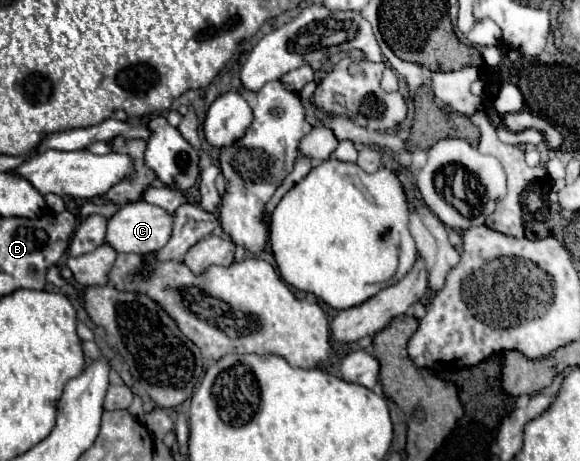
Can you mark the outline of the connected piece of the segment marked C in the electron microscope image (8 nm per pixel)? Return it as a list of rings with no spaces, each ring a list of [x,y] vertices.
[[[138,200],[138,202],[122,206],[108,220],[104,242],[112,246],[116,252],[154,252],[168,242],[170,230],[172,230],[172,216],[168,216],[162,208],[154,204]]]

